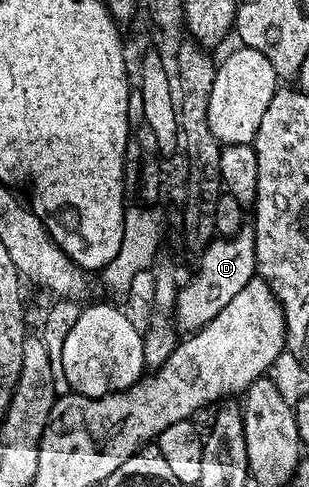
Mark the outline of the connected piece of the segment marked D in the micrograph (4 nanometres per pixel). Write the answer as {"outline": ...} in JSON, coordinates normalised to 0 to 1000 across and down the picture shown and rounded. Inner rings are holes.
{"outline":[[[783,472],[761,485],[702,489],[680,499],[660,517],[647,520],[650,544],[638,561],[612,577],[589,581],[573,595],[573,620],[566,626],[566,665],[589,684],[621,686],[654,674],[799,579],[812,579],[832,567],[832,524],[819,503],[816,474]]]}

